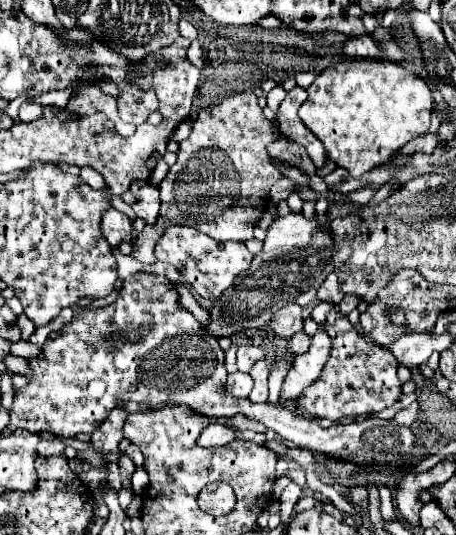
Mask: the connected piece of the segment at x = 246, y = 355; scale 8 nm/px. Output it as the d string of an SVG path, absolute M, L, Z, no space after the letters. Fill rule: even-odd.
M240 345L238 347L238 369L248 373L250 367L264 357L264 351L260 347L252 347L252 345Z

